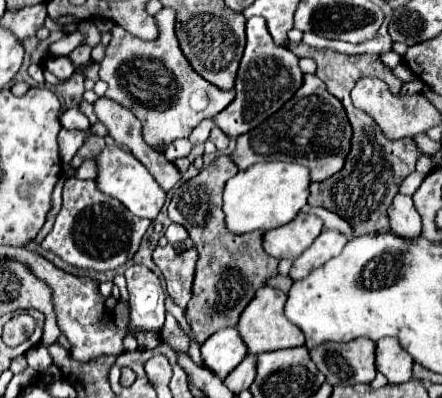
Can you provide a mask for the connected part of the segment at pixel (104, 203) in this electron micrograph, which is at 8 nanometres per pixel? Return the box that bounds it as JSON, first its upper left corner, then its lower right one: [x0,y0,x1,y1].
[43,178,151,272]

